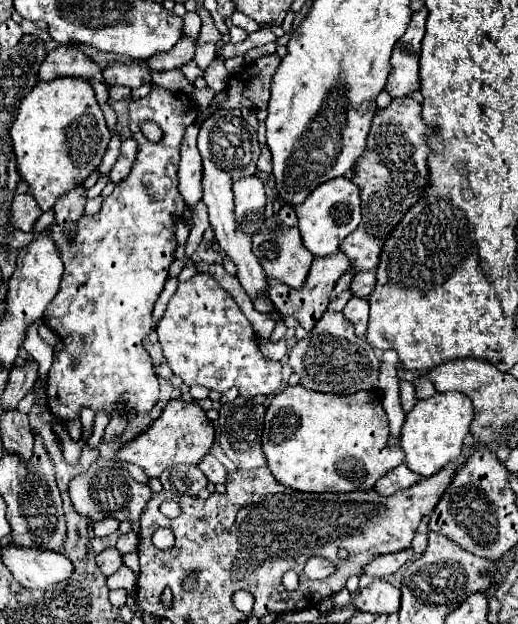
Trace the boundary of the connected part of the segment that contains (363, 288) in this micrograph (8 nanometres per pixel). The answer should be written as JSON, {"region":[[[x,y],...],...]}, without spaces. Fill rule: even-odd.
{"region":[[[361,271],[357,275],[353,275],[353,281],[351,281],[351,295],[353,297],[361,297],[365,299],[371,289],[375,287],[375,271]]]}

